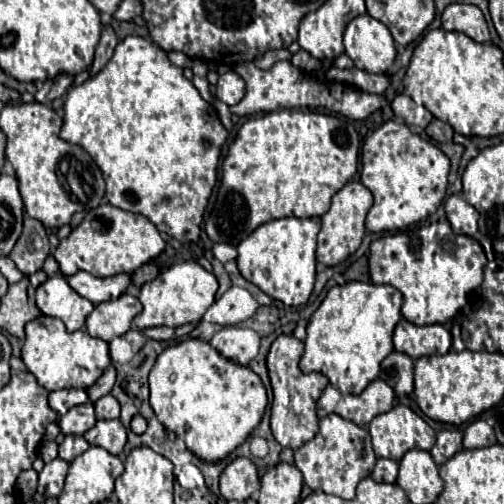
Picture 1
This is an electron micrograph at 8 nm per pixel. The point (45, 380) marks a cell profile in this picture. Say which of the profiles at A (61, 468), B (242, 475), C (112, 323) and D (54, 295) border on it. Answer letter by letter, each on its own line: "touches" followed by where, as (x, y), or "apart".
A: apart
B: apart
C: touches (95, 336)
D: touches (63, 323)

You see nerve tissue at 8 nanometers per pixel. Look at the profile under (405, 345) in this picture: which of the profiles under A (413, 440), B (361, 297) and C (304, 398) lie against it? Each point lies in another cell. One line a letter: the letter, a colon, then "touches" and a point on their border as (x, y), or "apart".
A: apart
B: touches (393, 332)
C: apart

